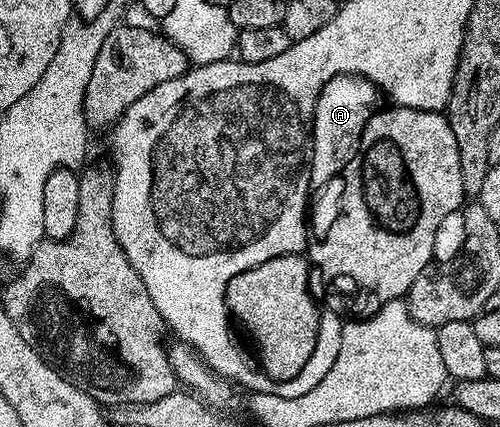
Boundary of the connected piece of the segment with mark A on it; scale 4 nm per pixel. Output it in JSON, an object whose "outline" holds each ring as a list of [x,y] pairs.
{"outline":[[[339,74],[323,86],[312,122],[311,189],[315,190],[360,150],[361,134],[375,113],[378,96],[379,89],[359,74]]]}

